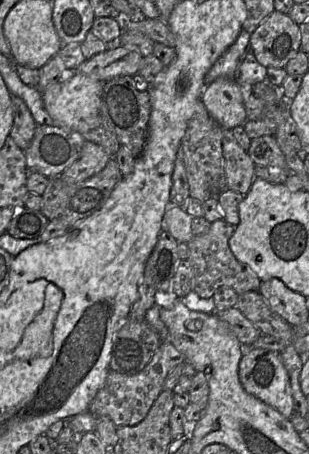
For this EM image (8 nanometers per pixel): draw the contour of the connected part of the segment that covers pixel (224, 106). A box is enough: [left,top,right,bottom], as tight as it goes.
[201,78,248,130]

